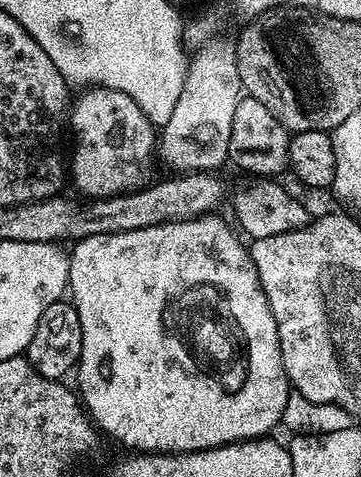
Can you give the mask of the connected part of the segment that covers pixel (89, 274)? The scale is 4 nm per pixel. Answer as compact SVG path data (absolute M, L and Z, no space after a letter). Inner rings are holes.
M212 213L195 219L182 219L180 223L158 223L121 233L90 235L78 240L72 246L75 248L70 248L69 299L75 304L77 317L81 317L77 394L96 428L106 438L108 435L131 447L127 449L132 452L204 451L226 443L238 443L241 439L262 439L270 436L275 426L280 426L287 399L293 394L282 363L279 369L251 369L251 379L247 379L243 395L227 399L215 383L207 383L203 375L195 375L195 367L191 367L191 359L183 355L183 347L179 347L175 339L167 339L163 327L159 327L163 299L167 299L171 291L179 291L183 283L203 283L203 279L227 287L227 295L231 295L231 311L239 315L239 323L249 321L249 315L251 323L255 323L257 269L251 260L248 244L240 238L234 226L231 228L219 217Z

